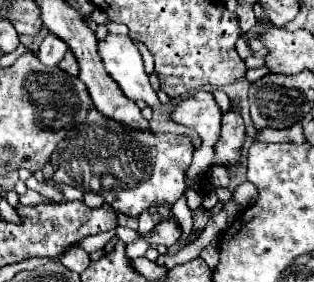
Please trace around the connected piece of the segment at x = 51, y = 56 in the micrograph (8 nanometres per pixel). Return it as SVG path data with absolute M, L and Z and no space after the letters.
M49 34L49 36L45 36L43 42L41 42L39 52L37 52L37 58L39 58L45 66L57 66L57 64L63 60L63 56L65 56L67 50L69 50L69 48L67 48L67 44L63 44L63 40L59 40L59 38L55 38L53 34Z

